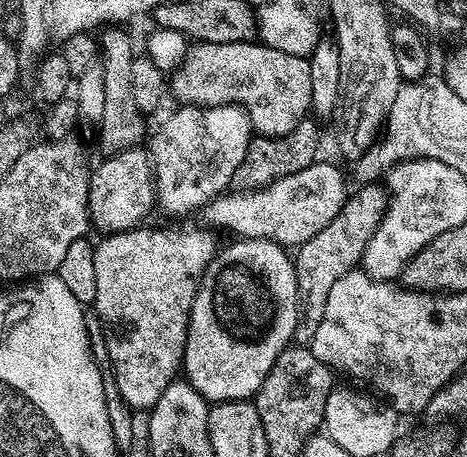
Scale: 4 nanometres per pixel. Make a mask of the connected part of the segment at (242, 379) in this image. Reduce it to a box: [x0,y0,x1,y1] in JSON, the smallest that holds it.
[183,238,297,404]

